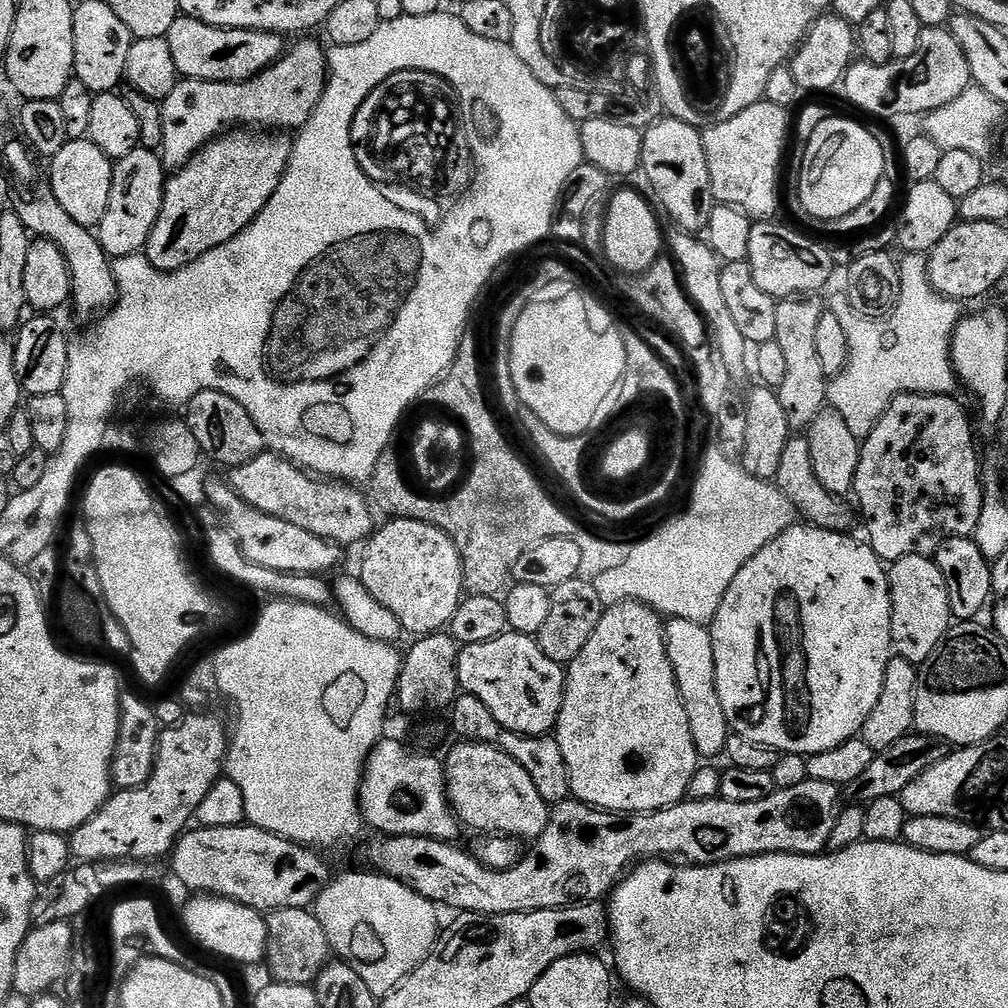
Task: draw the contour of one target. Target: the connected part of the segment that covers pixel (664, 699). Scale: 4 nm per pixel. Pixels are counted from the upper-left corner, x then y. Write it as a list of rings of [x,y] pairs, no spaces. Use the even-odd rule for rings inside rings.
[[[636,600],[605,607],[590,642],[566,668],[564,701],[554,735],[558,746],[562,746],[562,758],[566,758],[571,795],[603,812],[642,813],[673,808],[687,797],[690,778],[694,778],[698,767],[686,706],[682,706],[680,687],[666,650],[664,625],[660,613]]]

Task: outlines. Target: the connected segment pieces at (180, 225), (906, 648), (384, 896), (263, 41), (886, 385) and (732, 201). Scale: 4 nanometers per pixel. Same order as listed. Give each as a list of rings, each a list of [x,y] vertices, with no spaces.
[[[233,130],[211,140],[202,150],[198,150],[186,162],[186,166],[175,169],[164,182],[164,205],[158,214],[158,222],[148,239],[146,255],[159,272],[173,272],[202,254],[230,242],[270,202],[278,182],[282,182],[288,159],[292,157],[292,144],[287,135],[273,134],[268,130]]]
[[[907,556],[891,561],[888,585],[892,599],[893,653],[911,664],[924,664],[954,623],[946,578],[942,578],[942,570],[938,570],[932,556]]]
[[[367,871],[333,875],[320,892],[314,911],[326,930],[329,949],[340,952],[339,959],[354,968],[362,982],[372,985],[375,996],[383,998],[430,955],[441,924],[432,901],[401,880]]]
[[[179,15],[167,37],[177,73],[185,80],[234,82],[249,80],[266,70],[286,51],[285,37],[279,32],[255,32],[241,28],[210,26],[193,16]]]
[[[920,254],[899,257],[900,296],[887,318],[865,318],[851,310],[839,313],[850,346],[848,362],[842,371],[829,381],[827,405],[839,413],[854,436],[863,440],[873,430],[886,406],[902,393],[934,394],[946,396],[958,388],[956,372],[952,369],[952,335],[962,319],[961,305],[934,290],[928,277],[928,261]]]
[[[763,99],[759,104],[742,110],[742,114],[734,114],[734,118],[703,129],[702,135],[713,197],[719,203],[741,208],[753,221],[771,221],[780,204],[776,175],[780,172],[784,139],[790,136],[789,109],[774,106]]]

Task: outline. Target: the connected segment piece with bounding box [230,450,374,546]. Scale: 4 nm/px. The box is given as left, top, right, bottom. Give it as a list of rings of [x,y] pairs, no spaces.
[[[265,450],[250,462],[231,469],[230,483],[251,508],[262,510],[262,514],[267,516],[294,522],[294,526],[302,526],[302,530],[310,530],[310,534],[318,534],[318,538],[332,544],[359,545],[374,531],[373,509],[365,493],[363,496],[357,487],[347,482],[317,478],[271,450]]]

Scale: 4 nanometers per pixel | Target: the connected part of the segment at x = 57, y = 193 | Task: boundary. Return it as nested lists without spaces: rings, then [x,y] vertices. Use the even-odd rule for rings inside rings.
[[[70,140],[58,154],[50,158],[52,164],[52,181],[50,187],[54,198],[58,198],[62,210],[78,222],[83,228],[99,229],[102,218],[106,214],[106,206],[110,202],[110,186],[112,185],[112,170],[114,161],[98,146],[94,146],[91,140]]]

